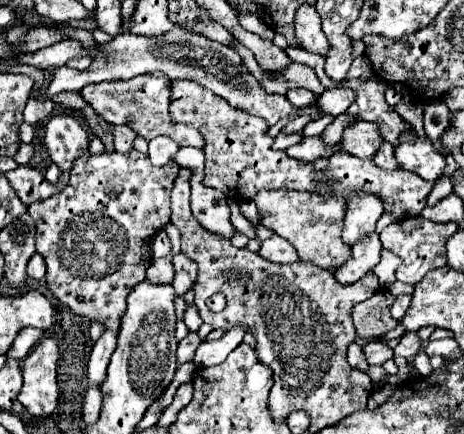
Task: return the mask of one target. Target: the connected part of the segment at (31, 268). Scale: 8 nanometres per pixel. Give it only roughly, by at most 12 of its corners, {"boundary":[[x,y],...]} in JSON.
{"boundary":[[34,253],[26,273],[30,279],[40,281],[46,265],[40,253]]}

